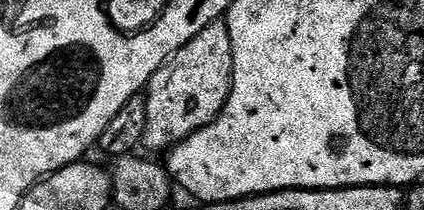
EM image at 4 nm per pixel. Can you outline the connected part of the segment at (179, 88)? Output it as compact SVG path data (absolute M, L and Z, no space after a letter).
M226 21L209 24L189 44L185 44L145 87L147 119L143 146L151 150L170 151L193 132L205 128L223 110L231 91L235 43L229 36Z

